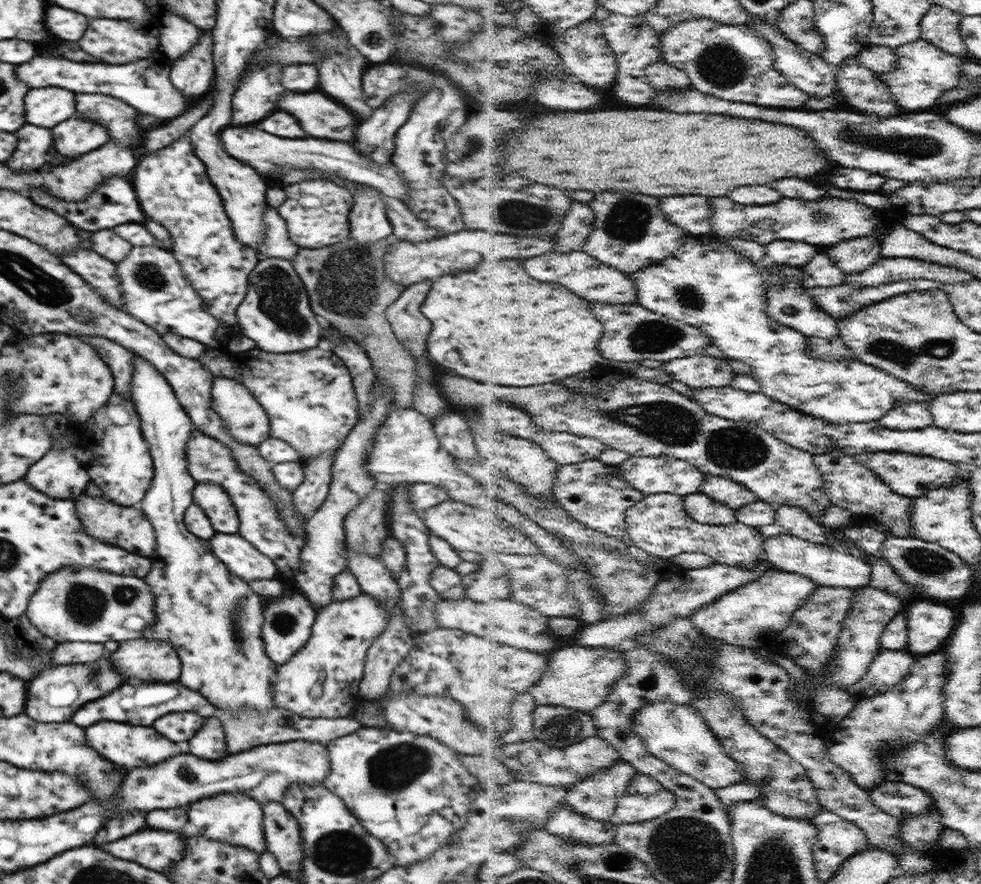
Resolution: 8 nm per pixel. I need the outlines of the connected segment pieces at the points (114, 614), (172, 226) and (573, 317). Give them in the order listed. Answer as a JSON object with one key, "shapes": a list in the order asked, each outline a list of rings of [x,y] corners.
{"shapes":[[[[64,567],[49,574],[40,588],[31,596],[25,615],[42,634],[60,642],[105,643],[108,640],[122,642],[142,638],[140,632],[154,624],[154,594],[143,578],[134,575],[112,574],[94,567]]],[[[183,136],[178,140],[175,140],[172,144],[160,149],[157,155],[153,156],[144,156],[140,158],[140,162],[135,166],[136,170],[134,172],[134,188],[136,194],[141,204],[141,209],[144,214],[148,216],[151,220],[160,223],[168,232],[173,240],[173,248],[170,250],[174,255],[174,258],[180,263],[182,270],[185,272],[188,280],[191,282],[190,286],[196,290],[196,294],[204,300],[204,309],[208,314],[212,314],[218,322],[222,322],[224,326],[239,326],[238,317],[236,317],[236,309],[244,301],[244,296],[248,294],[248,277],[249,274],[256,268],[257,262],[260,260],[257,256],[257,252],[250,248],[248,245],[242,244],[234,234],[232,223],[230,218],[228,218],[227,212],[224,208],[224,203],[222,197],[219,195],[219,192],[216,190],[216,187],[211,183],[211,179],[207,175],[207,168],[204,162],[202,162],[195,154],[194,147],[192,146],[189,136]]],[[[522,260],[480,262],[474,270],[442,276],[432,284],[422,306],[422,314],[432,322],[428,354],[436,364],[482,384],[536,386],[558,382],[592,370],[598,364],[608,364],[608,360],[600,354],[604,324],[596,318],[592,306],[593,302],[590,304],[568,286],[536,280],[528,274]]]]}

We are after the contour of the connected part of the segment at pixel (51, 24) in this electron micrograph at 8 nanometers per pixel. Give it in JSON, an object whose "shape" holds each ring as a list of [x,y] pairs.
{"shape":[[[50,6],[46,12],[46,28],[52,36],[58,36],[60,40],[80,40],[88,24],[90,18],[86,18],[84,14],[76,14],[60,6]]]}

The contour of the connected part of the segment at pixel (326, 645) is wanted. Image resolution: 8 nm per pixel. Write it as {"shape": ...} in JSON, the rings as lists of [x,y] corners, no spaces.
{"shape":[[[365,591],[318,610],[306,644],[291,659],[277,665],[275,677],[271,678],[275,706],[307,719],[348,717],[360,697],[359,681],[368,647],[384,632],[387,622],[387,607]]]}

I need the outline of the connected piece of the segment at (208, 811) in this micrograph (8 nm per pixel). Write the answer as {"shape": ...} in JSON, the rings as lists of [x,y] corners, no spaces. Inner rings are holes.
{"shape":[[[244,793],[220,794],[218,797],[190,803],[186,808],[186,814],[188,822],[198,828],[198,835],[206,839],[245,847],[258,854],[267,850],[264,840],[263,808],[260,803]]]}

